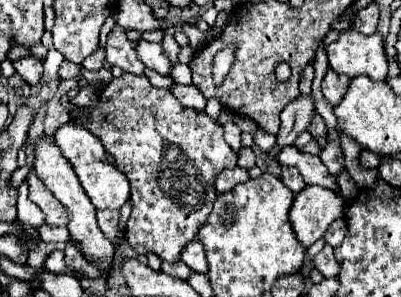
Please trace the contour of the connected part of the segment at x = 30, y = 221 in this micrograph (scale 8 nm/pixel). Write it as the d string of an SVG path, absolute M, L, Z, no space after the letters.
M24 180L18 188L20 192L20 202L18 202L18 222L24 226L40 228L44 224L44 214L42 210L28 198L28 182Z

